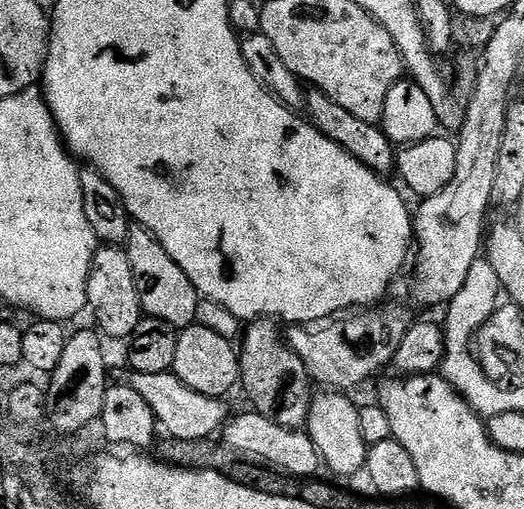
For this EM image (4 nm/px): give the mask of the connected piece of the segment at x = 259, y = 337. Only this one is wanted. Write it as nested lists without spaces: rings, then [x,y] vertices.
[[[272,319],[251,322],[243,330],[238,352],[240,385],[252,404],[249,406],[255,412],[266,415],[266,419],[278,423],[278,427],[304,429],[312,406],[314,382],[306,371],[306,363],[302,363],[288,345],[285,330]]]

